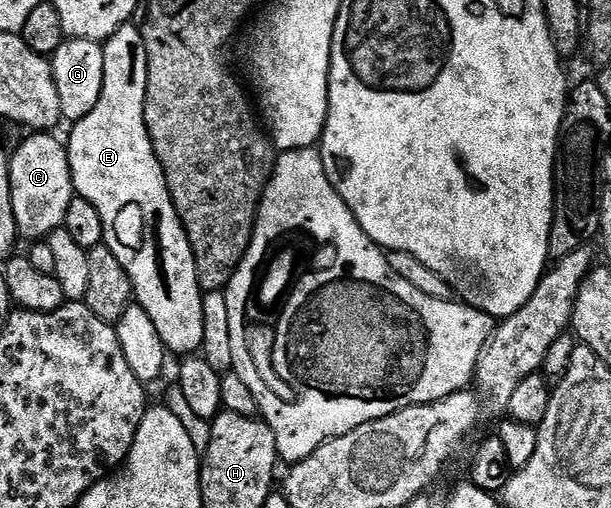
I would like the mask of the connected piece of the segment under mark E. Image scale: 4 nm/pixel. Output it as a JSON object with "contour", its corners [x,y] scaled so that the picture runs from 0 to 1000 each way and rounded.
{"contour":[[[223,45],[203,47],[195,61],[169,87],[169,177],[155,217],[118,246],[119,262],[110,274],[115,343],[124,384],[155,406],[167,431],[167,461],[175,486],[195,516],[218,557],[223,596],[241,614],[254,638],[259,663],[272,687],[283,693],[316,697],[336,669],[336,598],[322,541],[319,508],[313,500],[309,465],[290,427],[270,337],[257,315],[247,272],[237,246],[237,179],[241,177],[241,91]]]}

